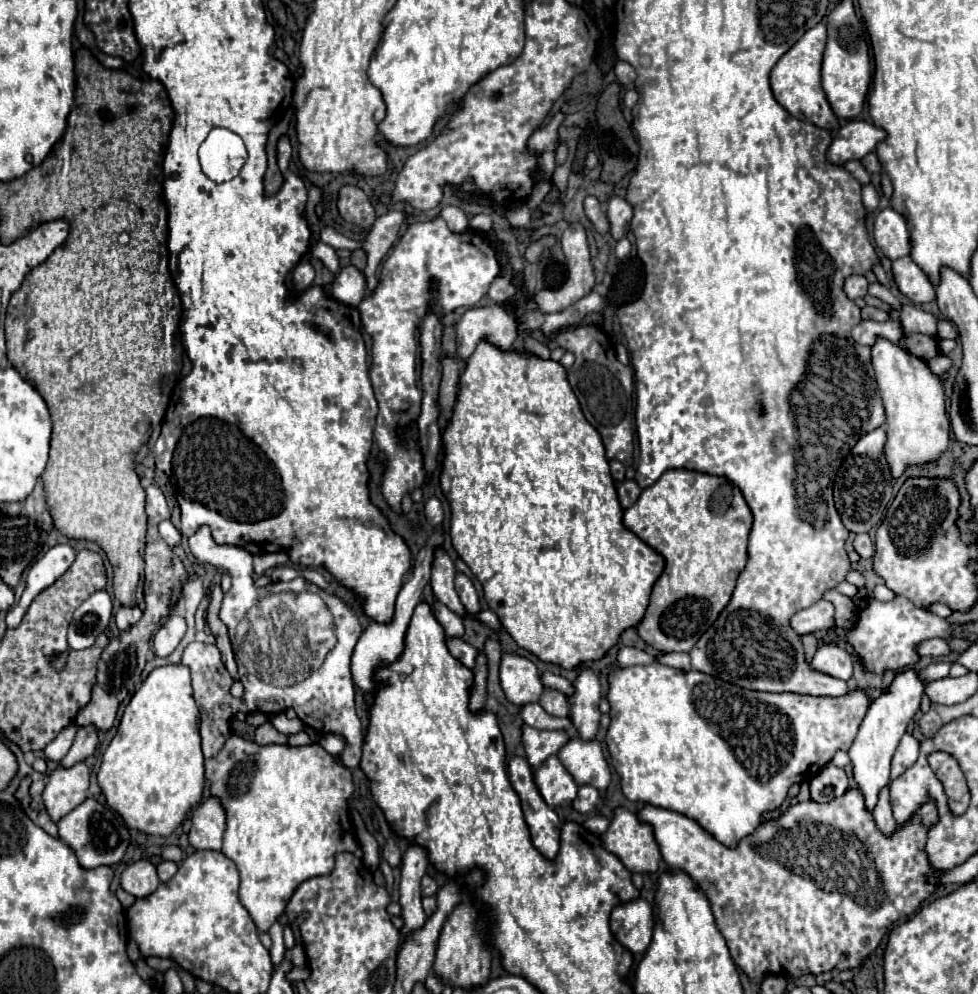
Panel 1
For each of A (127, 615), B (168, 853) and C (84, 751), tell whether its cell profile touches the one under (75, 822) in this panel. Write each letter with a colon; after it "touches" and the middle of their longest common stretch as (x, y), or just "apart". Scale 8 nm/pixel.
A: apart
B: apart
C: apart

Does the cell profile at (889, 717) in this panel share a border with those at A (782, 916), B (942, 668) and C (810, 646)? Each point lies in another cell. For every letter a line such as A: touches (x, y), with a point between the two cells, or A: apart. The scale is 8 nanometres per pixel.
A: touches (863, 800)
B: touches (920, 679)
C: apart

